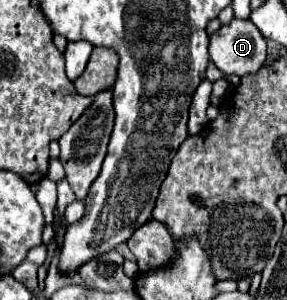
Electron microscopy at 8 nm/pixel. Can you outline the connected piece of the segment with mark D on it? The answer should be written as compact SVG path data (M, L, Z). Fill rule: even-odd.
M235 18L211 36L209 56L223 74L253 74L265 62L265 38L251 20Z

